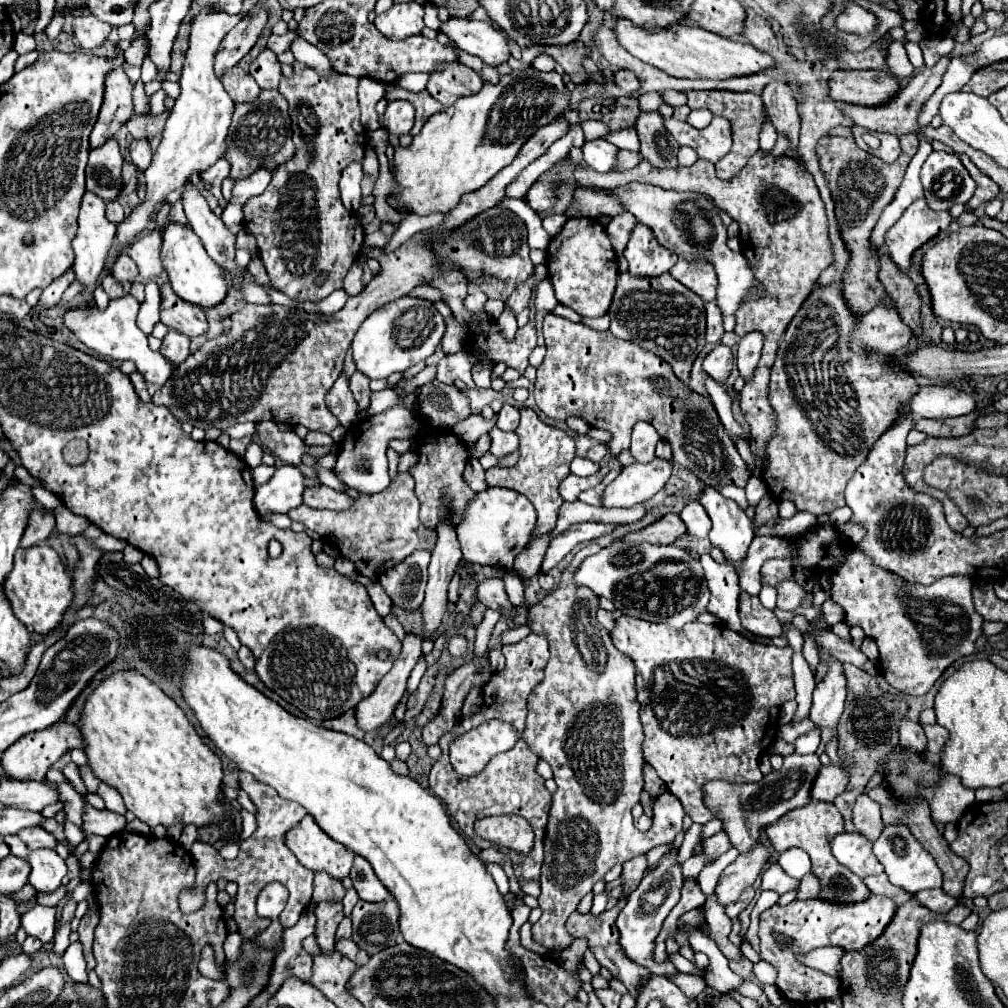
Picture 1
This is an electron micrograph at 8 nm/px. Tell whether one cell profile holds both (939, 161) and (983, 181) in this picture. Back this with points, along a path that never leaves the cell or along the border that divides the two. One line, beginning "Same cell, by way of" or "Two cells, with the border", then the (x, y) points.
Two cells, with the border (959, 155), (961, 162), (969, 171), (971, 178), (973, 178), (973, 180), (976, 182), (976, 188), (973, 197), (966, 203)

